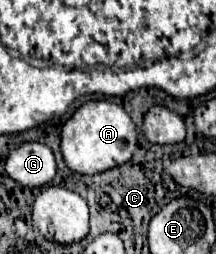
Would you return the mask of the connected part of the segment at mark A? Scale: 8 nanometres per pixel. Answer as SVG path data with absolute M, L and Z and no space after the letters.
M108 100L82 104L62 126L62 156L70 170L78 174L98 174L126 164L138 146L136 124L130 114Z

